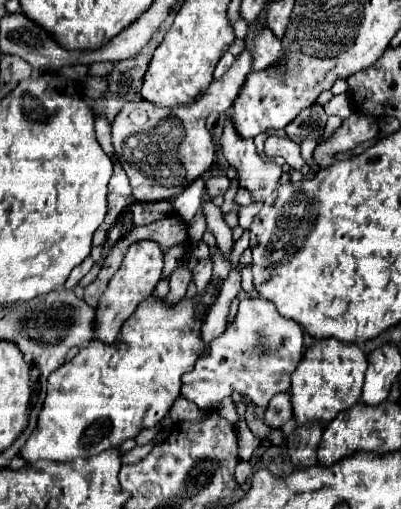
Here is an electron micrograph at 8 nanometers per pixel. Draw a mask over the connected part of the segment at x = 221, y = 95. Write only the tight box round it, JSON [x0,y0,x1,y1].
[111,50,251,202]

